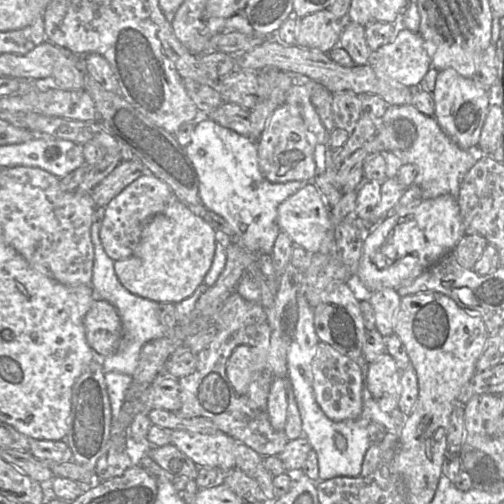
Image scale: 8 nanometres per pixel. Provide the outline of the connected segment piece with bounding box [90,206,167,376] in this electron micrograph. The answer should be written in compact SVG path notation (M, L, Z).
M96 207L90 227L90 236L94 248L91 286L98 298L109 302L116 308L121 318L123 334L116 352L103 358L102 365L105 374L116 372L132 376L138 366L142 346L150 340L163 337L167 330L157 318L158 303L131 293L117 278L114 270L114 260L106 254L99 235L106 210L105 207Z

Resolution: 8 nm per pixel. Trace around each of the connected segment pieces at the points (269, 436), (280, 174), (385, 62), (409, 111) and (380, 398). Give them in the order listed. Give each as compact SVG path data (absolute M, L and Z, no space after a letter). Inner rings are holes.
M233 292L212 325L215 325L217 333L211 343L197 354L196 370L178 379L181 408L175 413L183 418L210 419L219 432L245 444L260 456L278 456L289 440L284 431L274 430L269 420L268 396L275 377L267 362L271 328L262 305L249 302ZM240 345L250 346L253 354L253 381L244 395L236 393L226 375L227 362Z
M286 103L273 112L256 146L260 171L269 182L313 180L316 170L314 149L307 139L306 127L299 112Z
M405 27L399 28L391 42L370 52L368 65L411 89L419 88L432 67L426 42Z
M388 105L379 124L389 124L397 119L409 120L415 128L415 138L412 145L401 153L381 152L386 161L386 179L395 178L398 170L404 163L414 164L418 174L414 180L415 185L422 189L422 199L432 199L441 195L458 197L460 184L466 173L476 161L485 154L476 154L474 150L461 149L439 126L434 116L427 116L412 105Z
M387 352L368 365L367 388L379 408L387 414L398 407L401 372Z

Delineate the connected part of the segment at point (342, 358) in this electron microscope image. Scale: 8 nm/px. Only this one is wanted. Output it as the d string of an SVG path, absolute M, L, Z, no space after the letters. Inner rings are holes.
M319 342L312 362L313 391L317 404L330 420L357 419L363 410L361 367L331 346Z

